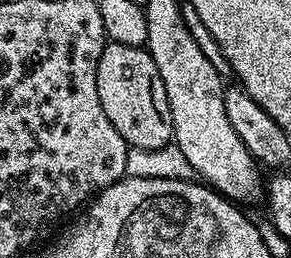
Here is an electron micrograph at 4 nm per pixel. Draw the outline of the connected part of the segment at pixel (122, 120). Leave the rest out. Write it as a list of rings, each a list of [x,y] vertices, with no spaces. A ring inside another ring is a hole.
[[[108,42],[97,64],[97,96],[101,96],[101,108],[109,116],[109,124],[121,132],[128,147],[136,150],[152,150],[172,145],[175,129],[169,108],[169,96],[165,96],[165,84],[153,56],[146,48]]]

